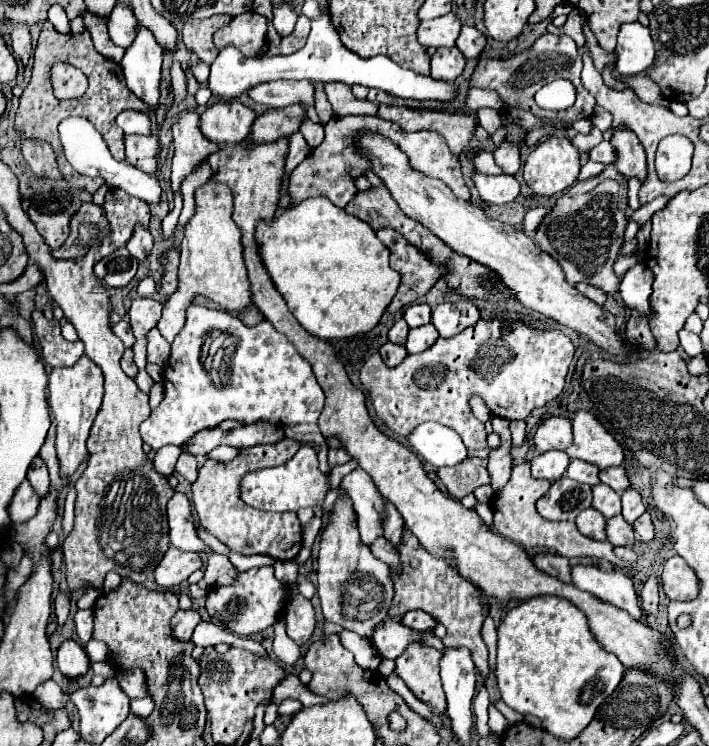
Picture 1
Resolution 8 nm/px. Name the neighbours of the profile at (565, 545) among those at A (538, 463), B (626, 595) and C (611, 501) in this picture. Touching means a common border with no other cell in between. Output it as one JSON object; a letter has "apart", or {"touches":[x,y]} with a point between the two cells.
{"A":{"touches":[537,477]},"B":{"touches":[622,572]},"C":"apart"}

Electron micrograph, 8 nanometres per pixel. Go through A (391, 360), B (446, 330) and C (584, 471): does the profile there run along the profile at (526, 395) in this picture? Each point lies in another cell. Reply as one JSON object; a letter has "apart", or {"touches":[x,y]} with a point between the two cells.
{"A":{"touches":[387,364]},"B":{"touches":[461,331]},"C":"apart"}

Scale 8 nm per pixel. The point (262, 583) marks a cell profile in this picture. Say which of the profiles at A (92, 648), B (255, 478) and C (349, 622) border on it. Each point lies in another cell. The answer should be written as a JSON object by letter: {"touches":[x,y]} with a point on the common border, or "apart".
{"A":"apart","B":"apart","C":"apart"}

